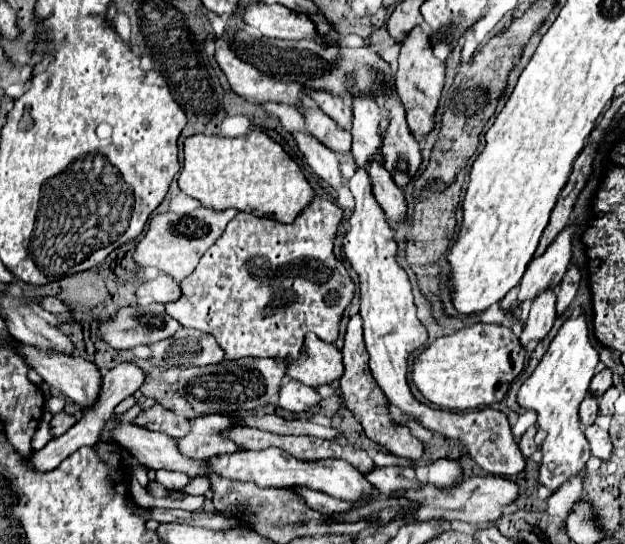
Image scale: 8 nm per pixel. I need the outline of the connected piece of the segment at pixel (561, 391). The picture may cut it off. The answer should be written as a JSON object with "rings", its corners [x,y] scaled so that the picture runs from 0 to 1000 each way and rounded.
{"rings":[[[928,572],[928,579],[915,579],[902,590],[864,671],[832,711],[829,741],[838,752],[854,752],[861,759],[861,785],[877,796],[867,814],[864,888],[880,903],[890,903],[902,884],[922,873],[944,840],[941,807],[925,774],[925,744],[941,726],[941,708],[950,693],[957,660],[960,653],[941,616],[938,575]]]}

